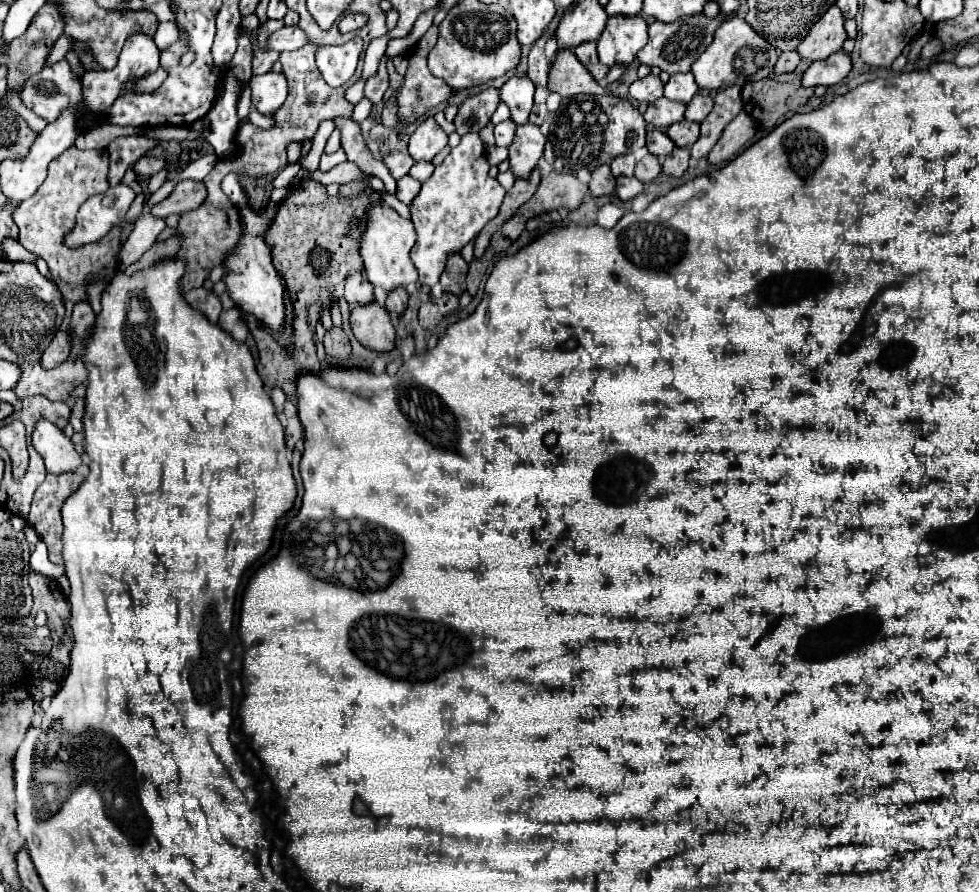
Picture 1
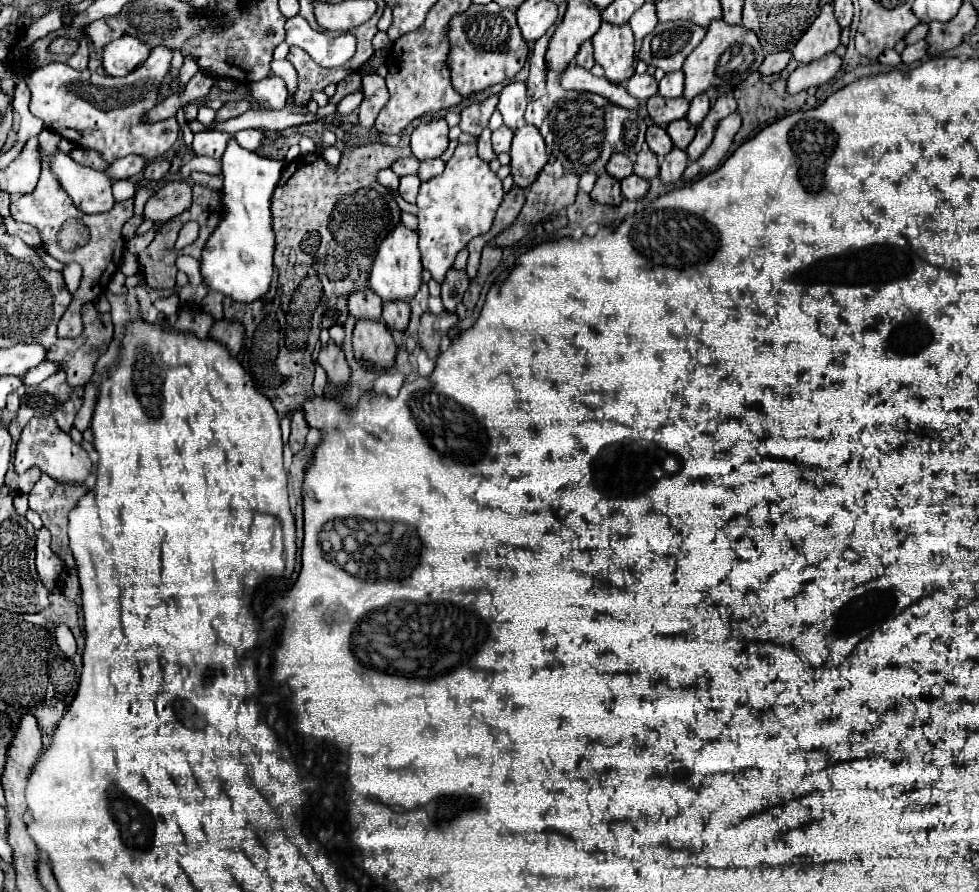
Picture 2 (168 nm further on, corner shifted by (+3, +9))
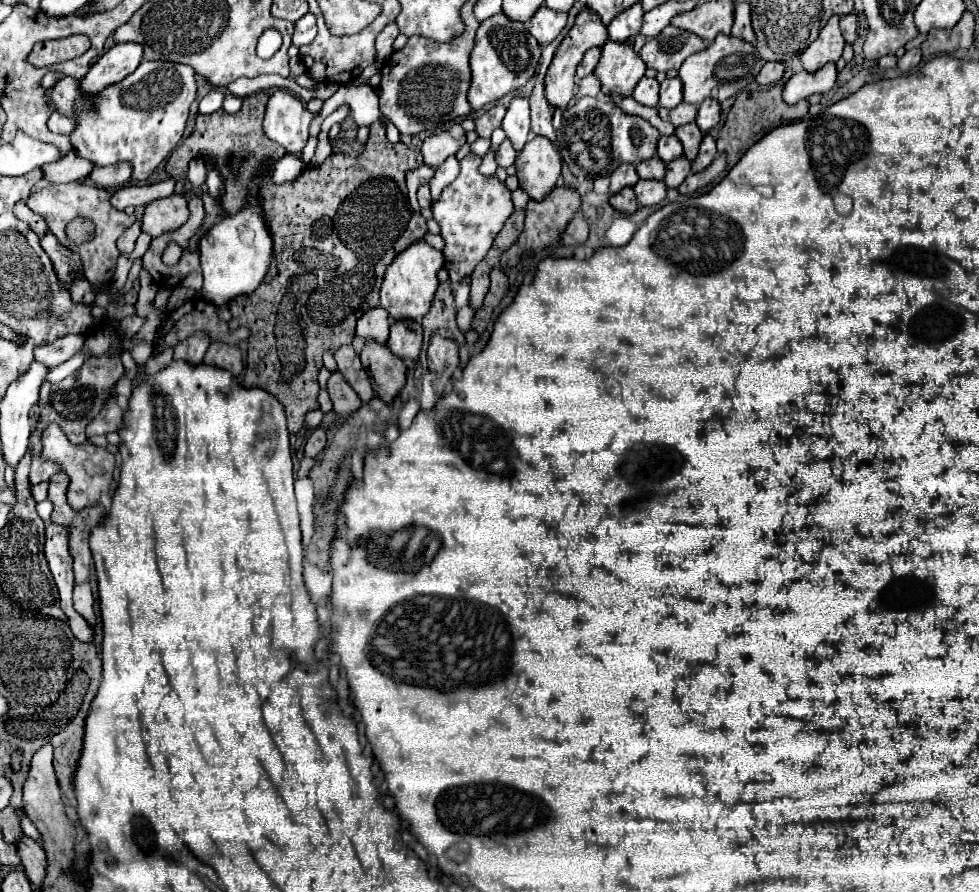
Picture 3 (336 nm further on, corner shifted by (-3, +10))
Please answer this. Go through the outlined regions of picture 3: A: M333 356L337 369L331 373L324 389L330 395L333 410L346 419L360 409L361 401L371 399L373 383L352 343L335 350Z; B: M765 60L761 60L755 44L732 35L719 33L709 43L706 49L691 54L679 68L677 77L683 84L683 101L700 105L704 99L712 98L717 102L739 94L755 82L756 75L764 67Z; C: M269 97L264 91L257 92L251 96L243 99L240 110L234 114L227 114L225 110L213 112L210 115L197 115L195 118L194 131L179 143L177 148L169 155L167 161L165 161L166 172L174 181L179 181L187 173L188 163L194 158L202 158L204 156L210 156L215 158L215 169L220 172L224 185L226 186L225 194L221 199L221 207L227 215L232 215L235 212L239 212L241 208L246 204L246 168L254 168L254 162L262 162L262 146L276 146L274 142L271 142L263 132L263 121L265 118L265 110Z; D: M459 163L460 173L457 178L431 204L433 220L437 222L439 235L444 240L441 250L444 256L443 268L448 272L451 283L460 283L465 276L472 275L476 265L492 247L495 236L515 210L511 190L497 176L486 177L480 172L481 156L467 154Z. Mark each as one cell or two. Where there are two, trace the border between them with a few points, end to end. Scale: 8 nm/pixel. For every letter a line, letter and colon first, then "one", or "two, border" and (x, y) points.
A: two, border (336, 369), (343, 375), (361, 400)
B: one
C: one
D: one

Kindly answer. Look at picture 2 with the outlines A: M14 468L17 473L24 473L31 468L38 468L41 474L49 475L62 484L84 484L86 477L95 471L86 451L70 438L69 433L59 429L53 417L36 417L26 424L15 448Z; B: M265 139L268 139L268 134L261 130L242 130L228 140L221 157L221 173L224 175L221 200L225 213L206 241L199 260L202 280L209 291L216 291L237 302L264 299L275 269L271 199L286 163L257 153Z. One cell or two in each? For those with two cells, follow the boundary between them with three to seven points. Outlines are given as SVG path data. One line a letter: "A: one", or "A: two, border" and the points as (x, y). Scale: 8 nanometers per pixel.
A: one
B: two, border (231, 137), (247, 150), (256, 152)

